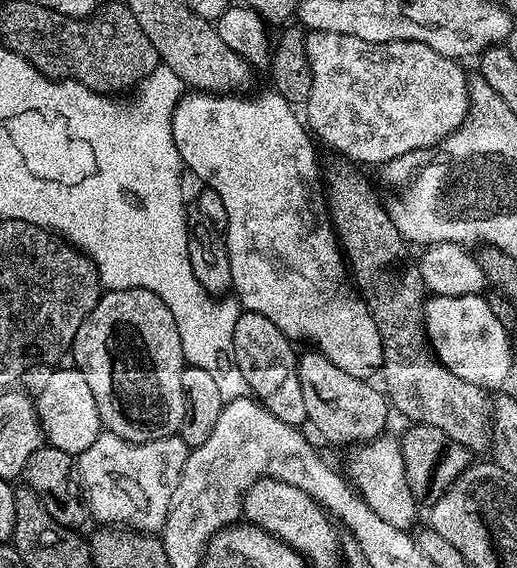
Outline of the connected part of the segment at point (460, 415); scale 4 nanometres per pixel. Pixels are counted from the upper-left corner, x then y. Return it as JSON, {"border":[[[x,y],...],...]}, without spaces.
{"border":[[[339,155],[333,158],[332,169],[325,168],[322,173],[327,183],[327,206],[340,246],[350,264],[355,288],[374,315],[374,323],[380,332],[384,348],[383,388],[391,408],[409,417],[409,422],[438,427],[454,439],[454,443],[462,443],[462,447],[473,454],[479,455],[483,449],[485,452],[494,429],[489,394],[479,385],[458,379],[436,360],[424,331],[426,290],[420,266],[415,260],[404,261],[410,250],[409,242],[396,231],[389,210],[380,206],[367,181],[358,177],[353,162]]]}

